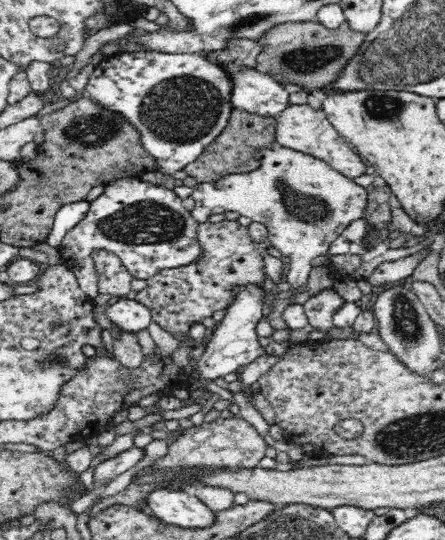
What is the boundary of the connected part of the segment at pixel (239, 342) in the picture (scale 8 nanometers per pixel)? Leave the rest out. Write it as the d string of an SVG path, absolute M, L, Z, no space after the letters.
M243 285L234 294L234 301L229 303L224 318L217 322L214 331L209 333L209 343L206 350L197 360L198 372L202 380L214 381L219 376L235 372L239 366L253 362L266 354L259 344L256 334L257 323L263 314L264 299L269 293L269 286Z

